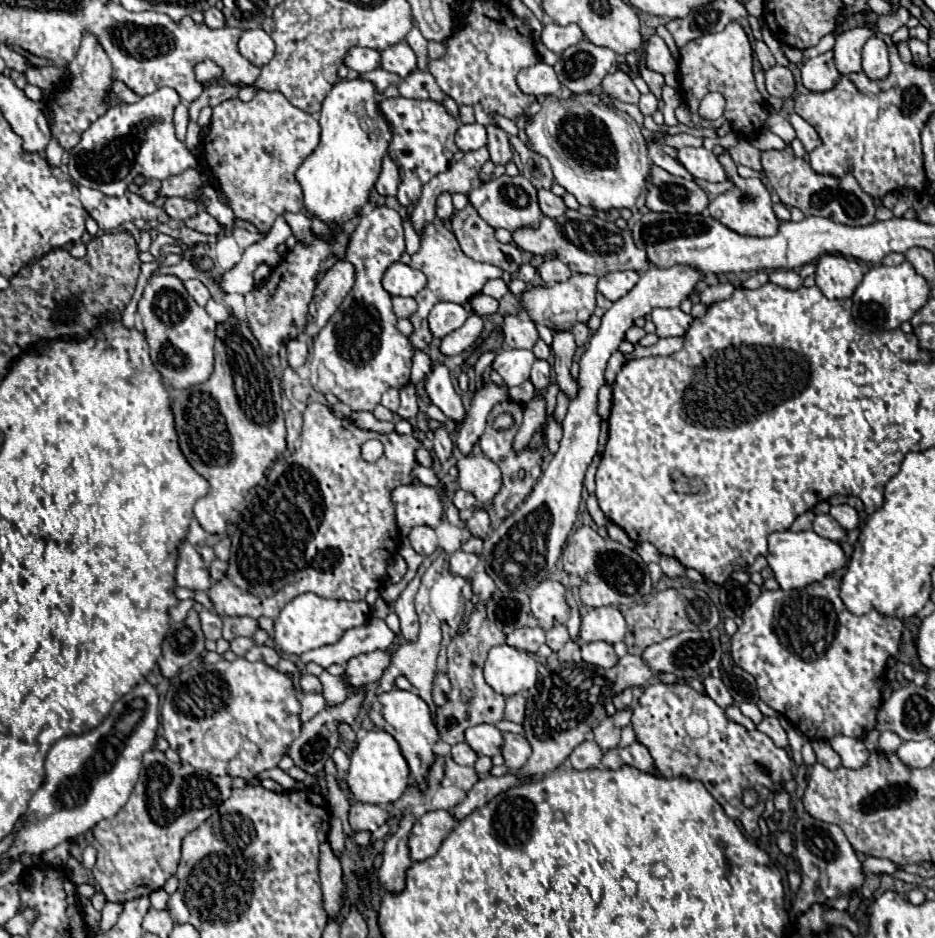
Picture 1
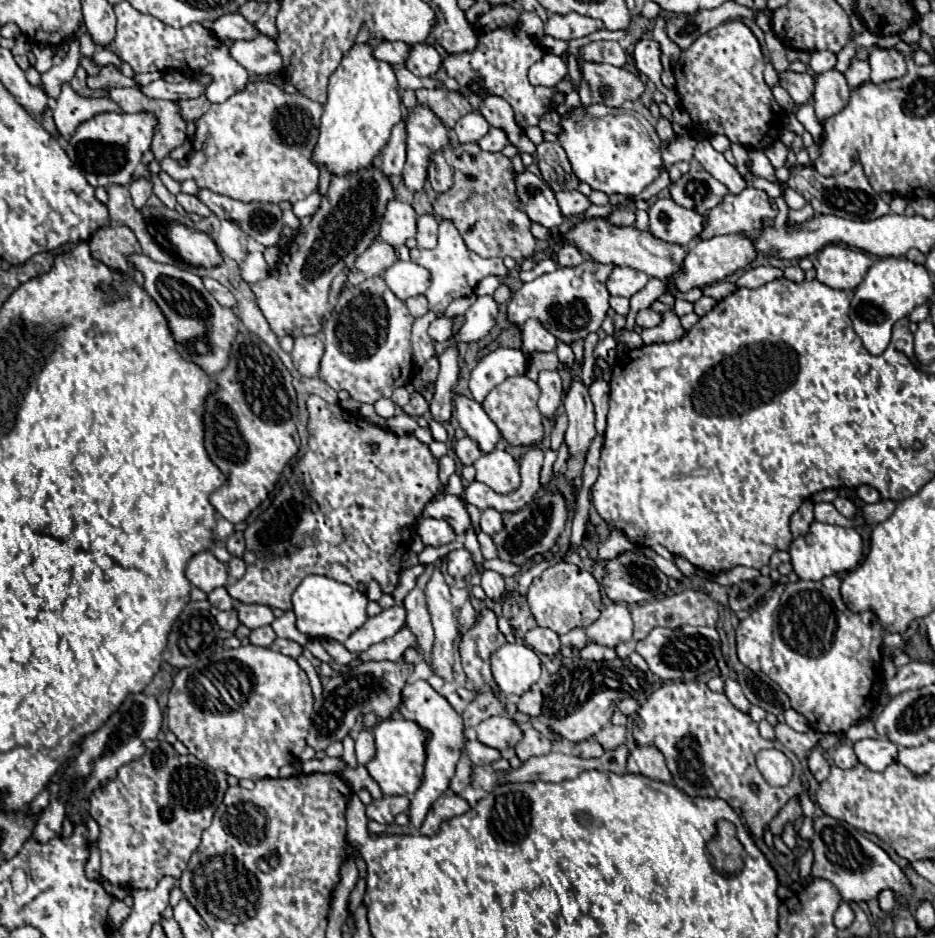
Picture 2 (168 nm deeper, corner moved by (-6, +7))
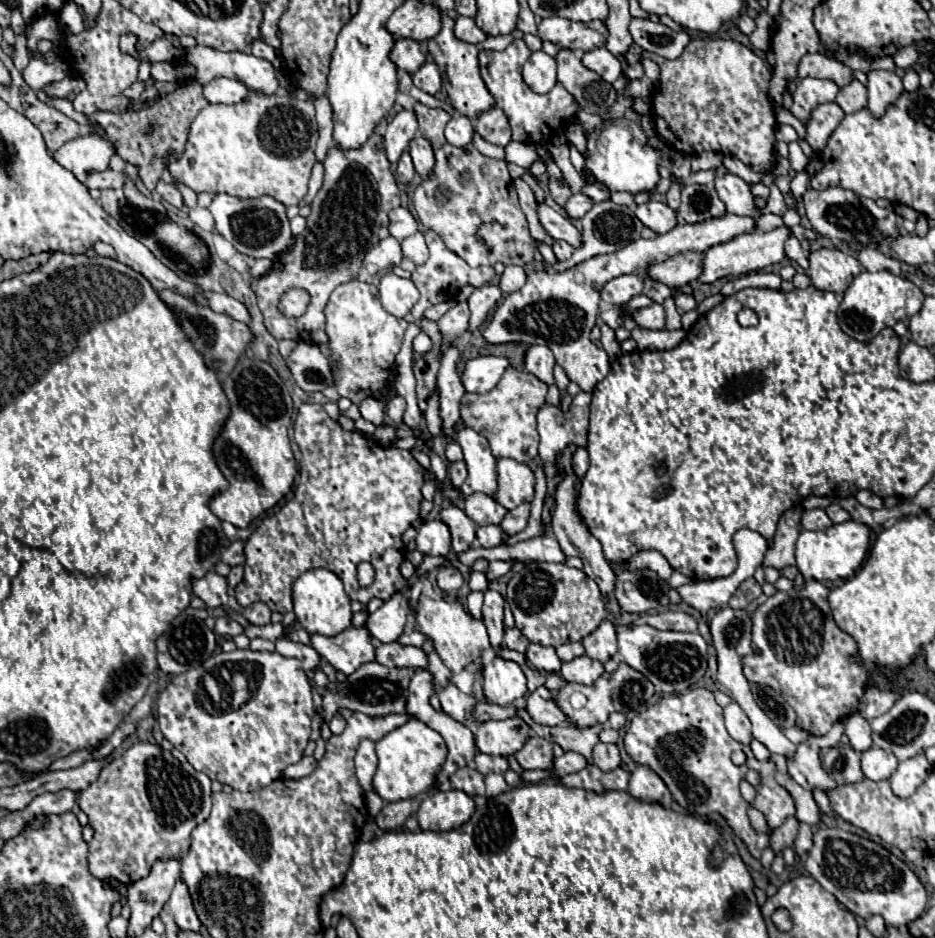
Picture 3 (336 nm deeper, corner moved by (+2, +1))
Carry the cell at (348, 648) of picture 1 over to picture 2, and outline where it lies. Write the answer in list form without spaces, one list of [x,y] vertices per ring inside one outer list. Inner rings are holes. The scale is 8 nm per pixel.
[[[396,604],[392,608],[382,610],[378,616],[372,616],[366,620],[362,628],[358,628],[346,642],[344,646],[356,654],[364,652],[364,648],[370,648],[372,644],[378,644],[386,638],[392,638],[400,628],[406,626],[406,612],[402,604]]]

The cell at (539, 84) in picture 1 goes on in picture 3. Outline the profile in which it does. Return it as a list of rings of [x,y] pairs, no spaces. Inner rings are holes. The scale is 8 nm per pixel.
[[[542,50],[532,52],[532,56],[524,64],[524,82],[536,94],[550,92],[556,84],[556,60]]]

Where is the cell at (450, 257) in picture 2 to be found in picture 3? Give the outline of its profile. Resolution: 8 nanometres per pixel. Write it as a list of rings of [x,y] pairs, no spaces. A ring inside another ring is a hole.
[[[428,230],[426,234],[426,244],[428,244],[428,250],[430,250],[430,258],[422,264],[422,266],[416,266],[416,270],[412,272],[412,282],[416,284],[418,292],[420,292],[420,300],[416,302],[416,306],[412,308],[412,316],[414,318],[420,318],[430,306],[434,304],[440,304],[440,302],[450,302],[450,300],[456,300],[458,292],[462,286],[470,284],[474,288],[480,288],[480,286],[486,286],[490,284],[494,278],[496,278],[496,272],[492,266],[478,266],[478,268],[472,268],[468,266],[458,254],[454,254],[452,250],[446,248],[444,240],[434,232],[434,230]]]

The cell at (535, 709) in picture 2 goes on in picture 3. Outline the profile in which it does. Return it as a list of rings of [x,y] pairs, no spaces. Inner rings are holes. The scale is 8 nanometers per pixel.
[[[540,686],[528,694],[526,710],[528,710],[530,718],[538,724],[548,724],[548,726],[564,724],[564,714],[560,714],[560,710],[556,710],[556,702],[552,702],[550,690],[544,686]]]

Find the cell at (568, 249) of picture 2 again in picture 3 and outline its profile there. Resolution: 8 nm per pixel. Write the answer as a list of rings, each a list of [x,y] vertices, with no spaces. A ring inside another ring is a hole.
[[[556,240],[552,248],[554,248],[554,254],[556,254],[558,260],[568,260],[568,258],[572,256],[572,250],[574,250],[574,248],[572,248],[568,242],[564,242],[564,240]]]

